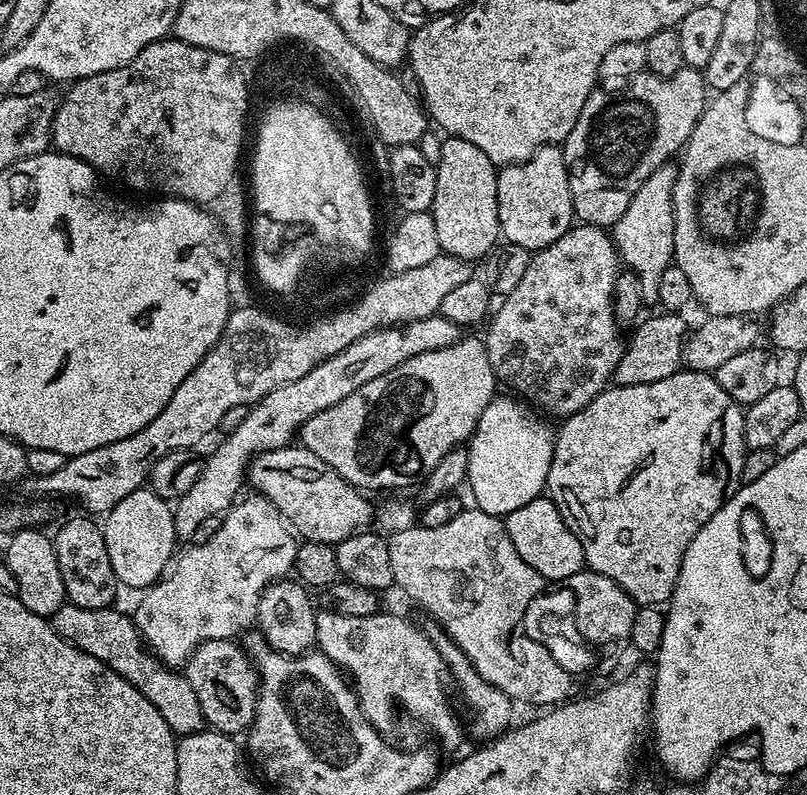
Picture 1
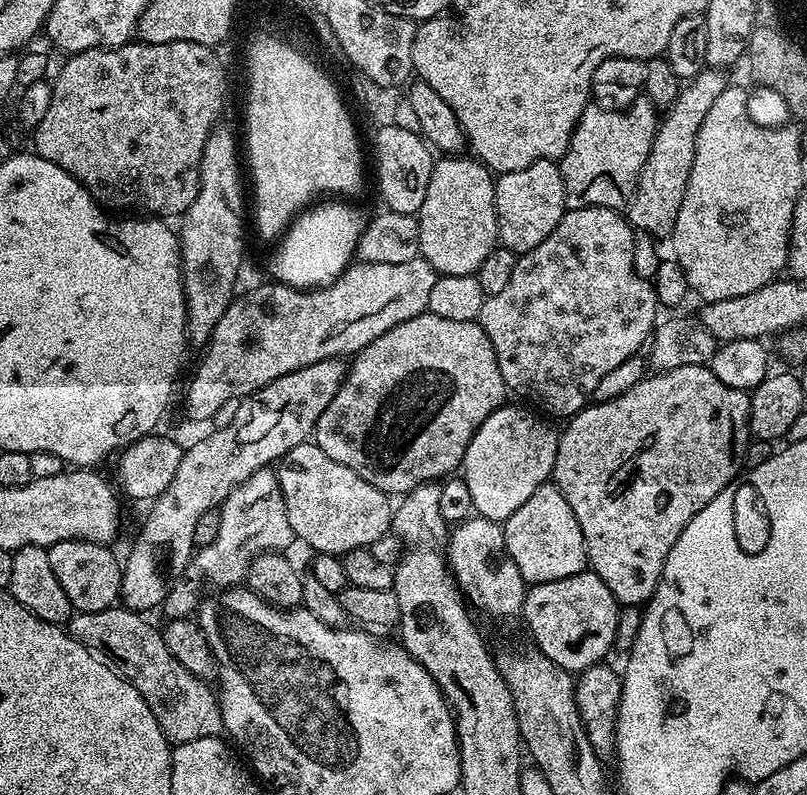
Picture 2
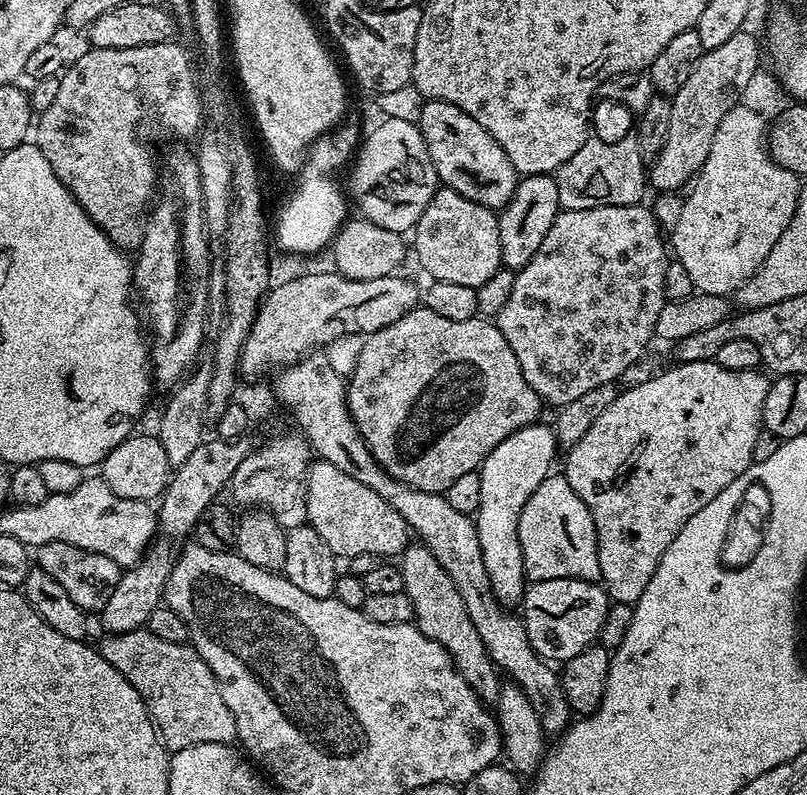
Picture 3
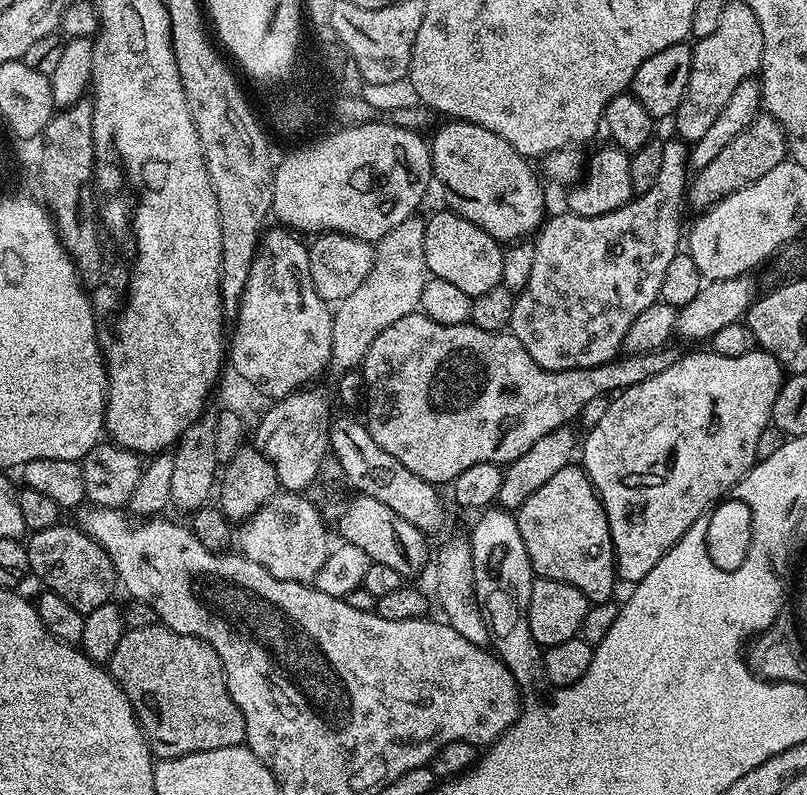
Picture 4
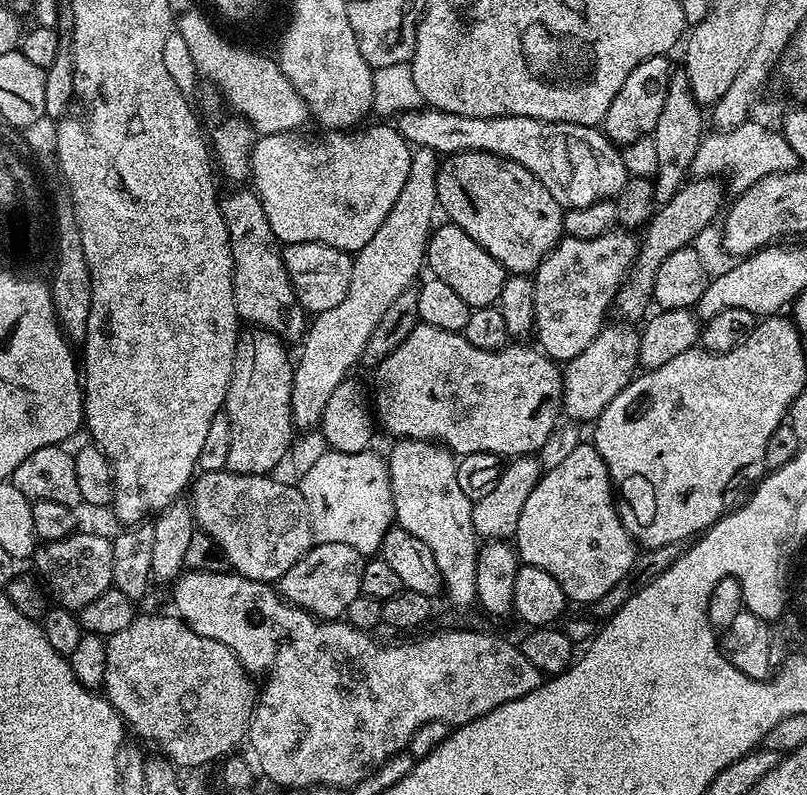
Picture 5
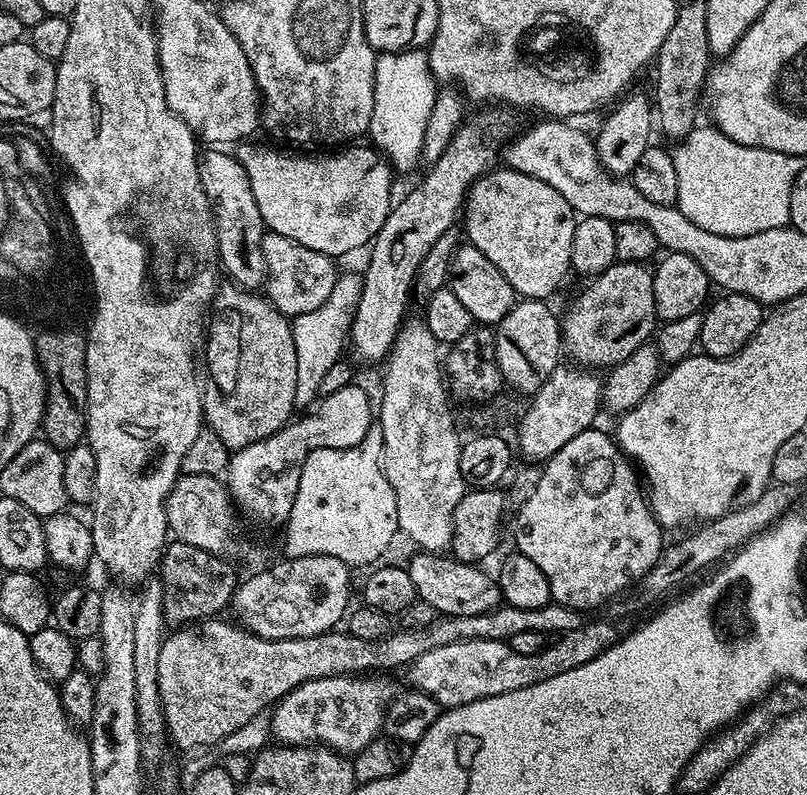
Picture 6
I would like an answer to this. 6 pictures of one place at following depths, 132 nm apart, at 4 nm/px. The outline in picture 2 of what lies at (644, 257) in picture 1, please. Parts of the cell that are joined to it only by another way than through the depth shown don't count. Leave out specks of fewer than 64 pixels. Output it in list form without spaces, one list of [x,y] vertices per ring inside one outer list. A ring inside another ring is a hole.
[[[720,70],[699,72],[692,81],[680,89],[680,97],[667,109],[668,116],[659,121],[654,146],[646,158],[646,166],[640,171],[636,194],[626,208],[626,219],[637,233],[649,232],[652,236],[667,237],[676,225],[678,210],[686,194],[690,170],[694,166],[696,143],[706,114],[724,93],[726,81]]]

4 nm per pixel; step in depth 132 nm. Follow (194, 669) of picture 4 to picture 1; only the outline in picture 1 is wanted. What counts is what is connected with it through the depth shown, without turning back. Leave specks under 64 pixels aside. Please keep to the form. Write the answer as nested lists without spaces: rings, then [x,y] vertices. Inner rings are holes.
[[[65,602],[52,615],[50,623],[53,630],[66,642],[74,645],[79,652],[85,652],[94,658],[98,658],[105,666],[113,668],[126,682],[135,686],[155,706],[158,714],[162,714],[162,718],[166,718],[166,726],[170,726],[170,730],[177,737],[205,731],[206,725],[202,714],[202,706],[198,706],[198,698],[194,694],[190,682],[179,671],[169,668],[158,657],[152,655],[148,645],[140,637],[140,631],[136,629],[135,619],[129,613],[127,616],[126,613],[115,612],[114,609],[115,607],[109,606],[98,610],[86,610],[82,606],[74,606]]]

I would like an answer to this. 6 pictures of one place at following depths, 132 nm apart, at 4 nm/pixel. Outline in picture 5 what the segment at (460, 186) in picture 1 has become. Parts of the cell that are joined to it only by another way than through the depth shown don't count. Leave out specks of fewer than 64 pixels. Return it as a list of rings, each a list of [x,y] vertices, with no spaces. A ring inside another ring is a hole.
[[[444,222],[444,225],[433,227],[428,238],[428,251],[426,253],[426,268],[435,279],[446,282],[446,286],[460,295],[462,302],[466,302],[471,308],[490,307],[495,305],[502,294],[502,286],[506,279],[506,273],[502,265],[466,230],[462,230],[458,225],[451,222]]]

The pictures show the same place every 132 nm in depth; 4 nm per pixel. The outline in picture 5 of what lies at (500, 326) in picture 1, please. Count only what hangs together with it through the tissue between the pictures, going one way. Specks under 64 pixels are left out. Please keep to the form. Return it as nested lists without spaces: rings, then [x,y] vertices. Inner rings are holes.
[[[682,70],[673,71],[668,89],[666,102],[662,106],[662,115],[658,118],[658,126],[654,126],[652,137],[658,153],[658,170],[654,177],[656,195],[661,201],[668,200],[689,179],[694,154],[698,154],[698,146],[704,140],[706,116],[702,113],[702,106],[694,98],[690,90],[690,82]],[[613,230],[594,238],[564,236],[546,254],[531,277],[535,343],[545,356],[557,362],[570,361],[605,327],[604,319],[608,312],[610,316],[616,295],[640,253],[641,241],[632,236],[628,230]]]

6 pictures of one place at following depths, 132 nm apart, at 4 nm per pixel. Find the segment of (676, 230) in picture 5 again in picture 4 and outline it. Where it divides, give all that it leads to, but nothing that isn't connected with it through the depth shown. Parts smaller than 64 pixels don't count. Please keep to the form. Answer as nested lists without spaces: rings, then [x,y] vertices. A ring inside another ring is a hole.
[[[759,114],[740,134],[733,139],[706,166],[695,171],[686,188],[686,204],[690,209],[703,210],[712,207],[734,190],[742,190],[750,182],[758,182],[762,174],[770,174],[788,156],[788,136],[774,117]]]

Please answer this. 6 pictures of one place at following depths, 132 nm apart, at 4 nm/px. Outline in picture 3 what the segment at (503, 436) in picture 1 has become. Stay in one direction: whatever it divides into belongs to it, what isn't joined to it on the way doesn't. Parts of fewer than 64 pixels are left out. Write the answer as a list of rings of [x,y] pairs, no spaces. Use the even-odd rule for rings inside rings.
[[[544,422],[528,424],[500,442],[478,470],[481,478],[480,500],[474,513],[474,523],[478,530],[479,548],[482,550],[489,591],[492,591],[501,605],[517,605],[523,599],[526,577],[521,543],[517,536],[517,522],[530,494],[551,473],[556,451],[556,433],[551,425],[546,426]]]

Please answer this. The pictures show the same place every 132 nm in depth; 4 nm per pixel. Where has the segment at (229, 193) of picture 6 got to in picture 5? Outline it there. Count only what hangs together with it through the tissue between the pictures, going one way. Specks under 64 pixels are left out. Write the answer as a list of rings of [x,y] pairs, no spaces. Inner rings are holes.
[[[247,191],[232,192],[225,200],[223,197],[219,201],[232,251],[232,285],[234,286],[236,314],[245,325],[264,328],[285,342],[299,341],[306,331],[305,310],[303,306],[296,303],[296,291],[293,290],[290,278],[286,274],[284,253],[276,236],[270,230],[270,222],[266,222],[266,210],[262,210],[262,202],[256,197],[255,191]]]

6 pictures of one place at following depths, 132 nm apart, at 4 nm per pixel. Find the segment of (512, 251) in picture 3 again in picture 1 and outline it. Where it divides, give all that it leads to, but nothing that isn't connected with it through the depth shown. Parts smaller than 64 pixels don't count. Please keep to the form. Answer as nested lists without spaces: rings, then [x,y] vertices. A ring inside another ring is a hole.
[[[548,144],[539,148],[521,164],[503,165],[496,174],[496,193],[500,234],[507,243],[522,246],[531,253],[539,252],[573,227],[568,167],[557,145]]]

